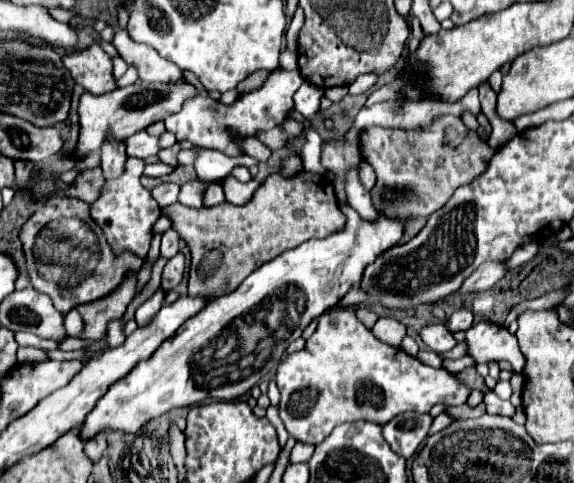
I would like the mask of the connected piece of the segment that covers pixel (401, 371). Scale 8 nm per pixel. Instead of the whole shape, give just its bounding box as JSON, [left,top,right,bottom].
[275,308,471,444]

